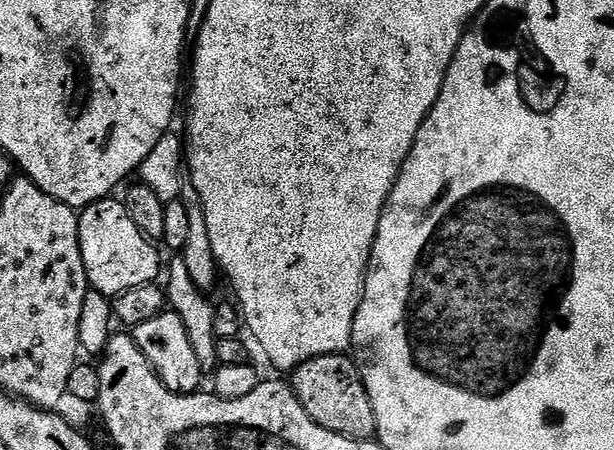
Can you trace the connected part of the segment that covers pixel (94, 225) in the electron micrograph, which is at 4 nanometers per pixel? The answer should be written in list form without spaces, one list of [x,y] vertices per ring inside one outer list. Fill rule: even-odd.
[[[109,196],[91,202],[79,211],[80,251],[82,264],[86,268],[88,285],[91,289],[102,293],[109,300],[130,288],[138,288],[142,284],[156,282],[161,277],[160,254],[155,250],[153,239],[138,232],[138,224],[130,220],[130,212],[126,212],[123,201]]]

